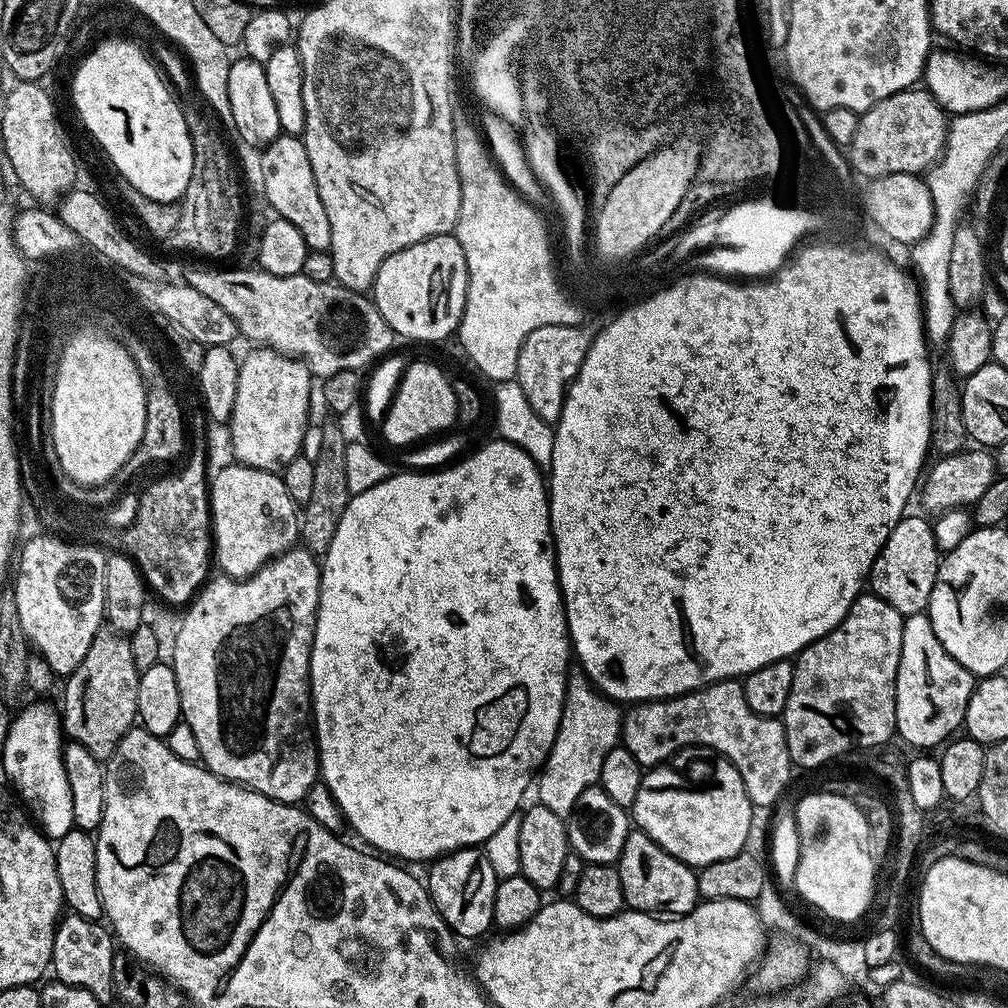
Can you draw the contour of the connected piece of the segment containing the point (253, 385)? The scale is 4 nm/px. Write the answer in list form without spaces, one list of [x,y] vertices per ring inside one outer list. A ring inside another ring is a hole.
[[[256,346],[248,357],[240,360],[238,374],[238,394],[234,398],[232,419],[226,431],[232,435],[232,452],[237,461],[251,468],[267,472],[283,473],[284,467],[296,456],[301,455],[303,434],[310,425],[308,407],[312,404],[312,383],[314,377],[308,365],[291,356],[283,356],[273,348]]]

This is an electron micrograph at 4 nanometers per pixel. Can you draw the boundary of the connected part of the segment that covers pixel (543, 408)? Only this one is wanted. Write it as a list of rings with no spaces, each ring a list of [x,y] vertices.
[[[580,324],[538,326],[538,330],[534,330],[534,334],[530,334],[522,342],[522,350],[518,350],[518,366],[514,379],[518,386],[522,386],[526,402],[530,402],[534,414],[538,414],[542,422],[555,425],[560,419],[564,399],[568,396],[568,387],[576,380],[578,370],[594,339],[593,329],[584,327]]]

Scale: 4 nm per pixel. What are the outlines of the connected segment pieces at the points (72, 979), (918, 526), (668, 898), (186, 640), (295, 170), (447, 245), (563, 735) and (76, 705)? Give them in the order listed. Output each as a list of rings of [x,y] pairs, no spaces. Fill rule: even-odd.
[[[68,914],[56,925],[54,946],[52,947],[51,971],[56,971],[55,979],[62,984],[78,986],[90,994],[101,1006],[113,1003],[112,979],[114,978],[114,958],[117,949],[112,949],[114,936],[103,923],[87,920],[75,914]]]
[[[901,516],[900,521],[890,530],[890,538],[886,538],[882,550],[876,555],[870,573],[871,591],[878,598],[890,602],[890,606],[894,606],[894,610],[898,610],[903,617],[927,613],[942,559],[934,538],[933,521],[920,516]]]
[[[629,831],[626,846],[618,861],[622,878],[624,903],[629,909],[653,914],[667,914],[675,918],[693,911],[699,903],[695,869],[668,853],[667,848],[658,846],[647,831]]]
[[[293,546],[288,551],[275,556],[273,560],[263,564],[253,576],[245,576],[242,580],[231,578],[209,579],[198,595],[187,605],[183,613],[184,621],[178,631],[175,644],[171,645],[170,663],[178,678],[178,694],[180,695],[180,714],[183,723],[194,730],[194,738],[198,738],[198,750],[203,767],[221,776],[223,780],[231,780],[234,784],[243,784],[245,788],[253,788],[263,796],[272,800],[281,800],[284,804],[299,805],[307,792],[318,781],[320,774],[320,753],[316,746],[314,724],[312,721],[312,679],[310,678],[310,654],[316,629],[316,611],[320,605],[320,574],[322,564],[318,557],[303,546]]]
[[[281,134],[271,140],[263,149],[264,157],[260,160],[260,172],[264,185],[264,197],[270,202],[273,213],[279,219],[290,222],[290,226],[298,229],[298,234],[306,238],[306,246],[314,252],[326,252],[330,249],[330,218],[326,218],[326,206],[322,206],[322,198],[318,198],[318,186],[314,182],[314,170],[310,170],[310,158],[306,154],[306,146],[300,136]]]
[[[449,234],[431,236],[429,240],[406,246],[406,250],[398,250],[398,254],[390,254],[378,266],[370,298],[397,337],[439,342],[459,329],[467,293],[466,258],[455,235]]]
[[[583,670],[569,671],[558,734],[554,738],[554,746],[544,759],[535,785],[540,795],[537,796],[538,803],[546,806],[546,810],[554,810],[554,814],[567,818],[574,810],[574,802],[578,802],[578,794],[599,781],[602,761],[610,750],[621,743],[623,731],[624,712],[621,705],[601,694]]]
[[[102,630],[90,642],[90,650],[86,650],[86,658],[67,677],[64,688],[64,708],[62,707],[62,731],[69,741],[86,746],[94,758],[106,762],[114,754],[116,743],[124,737],[137,723],[138,717],[138,682],[141,672],[134,666],[134,657],[130,655],[128,636]]]

